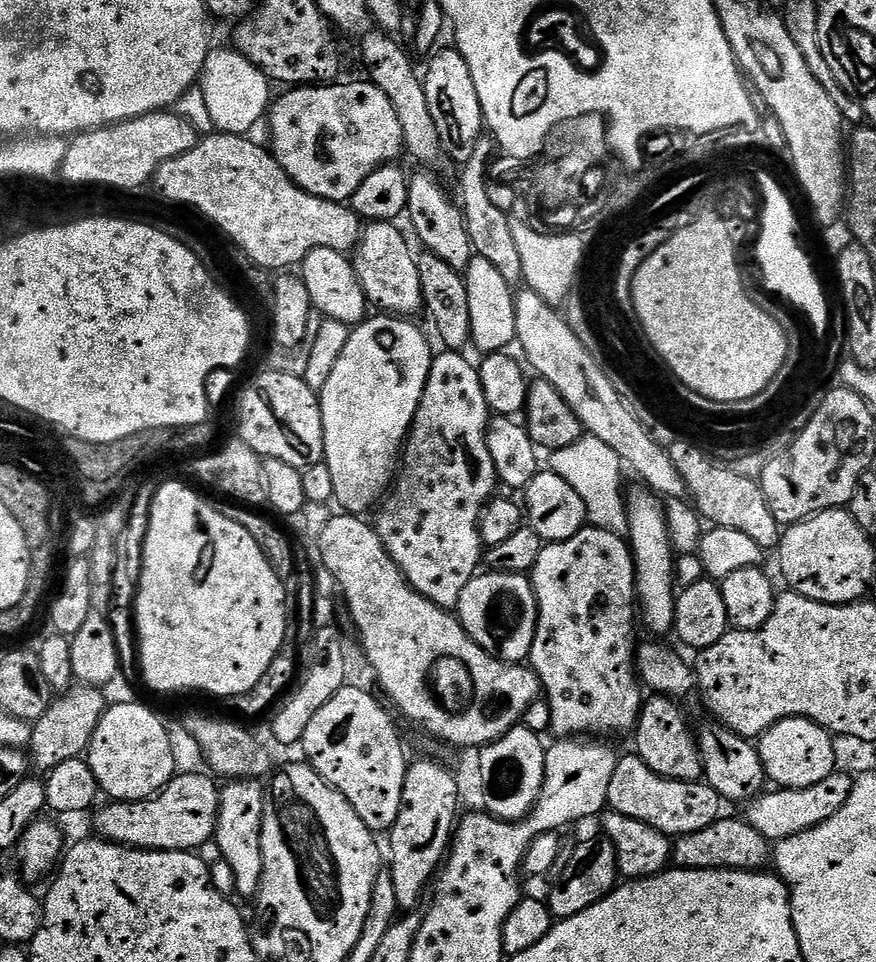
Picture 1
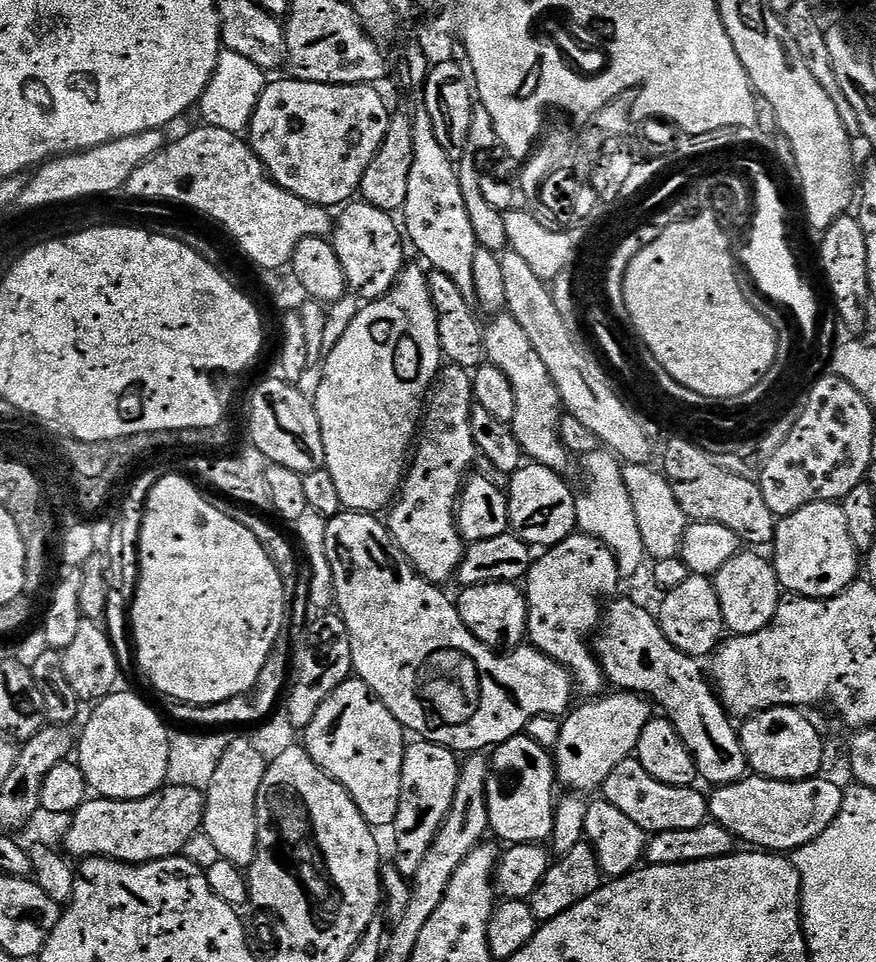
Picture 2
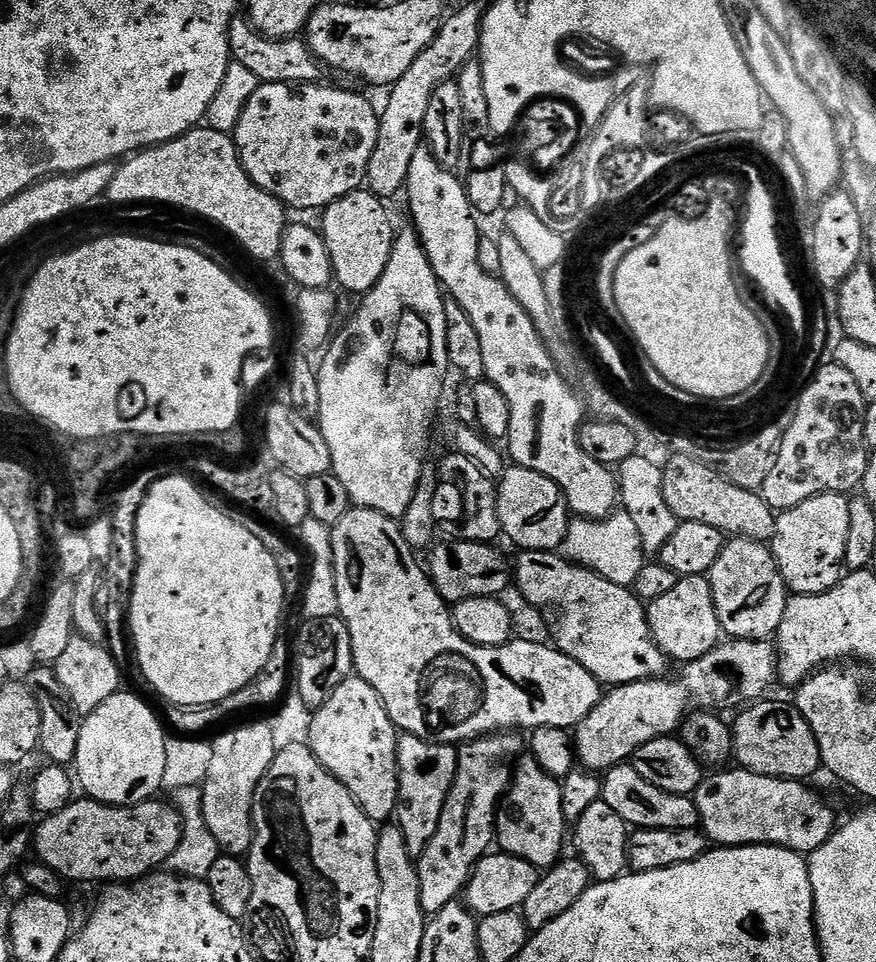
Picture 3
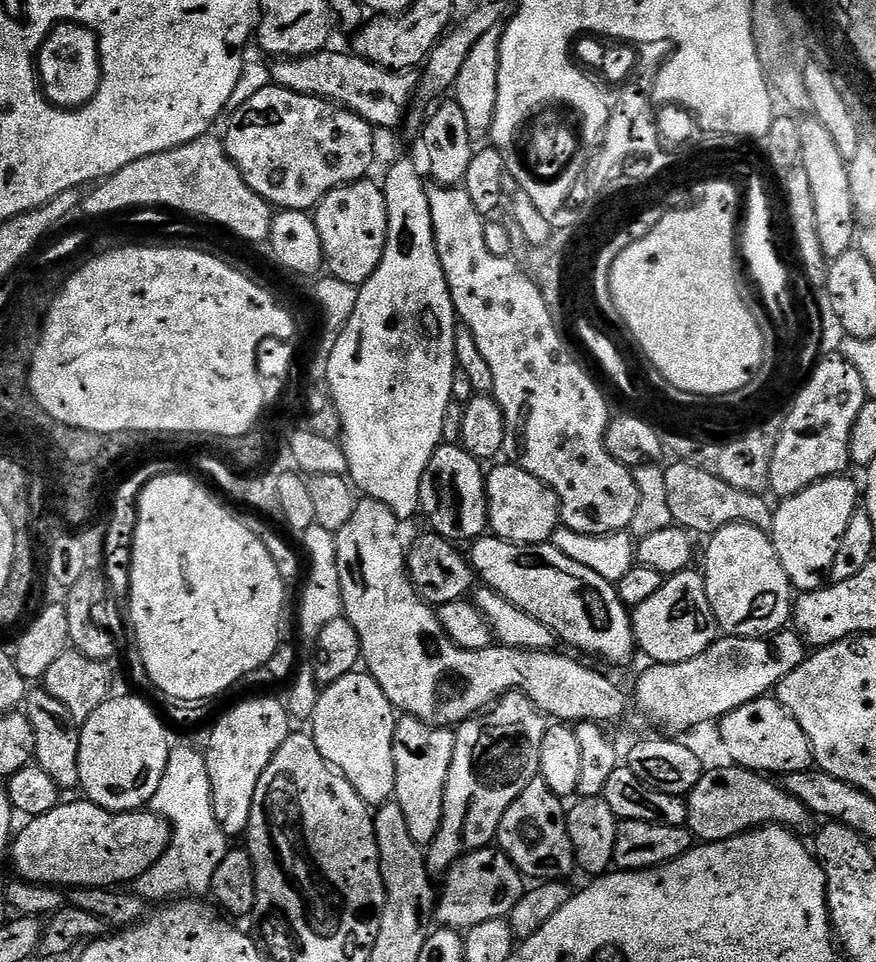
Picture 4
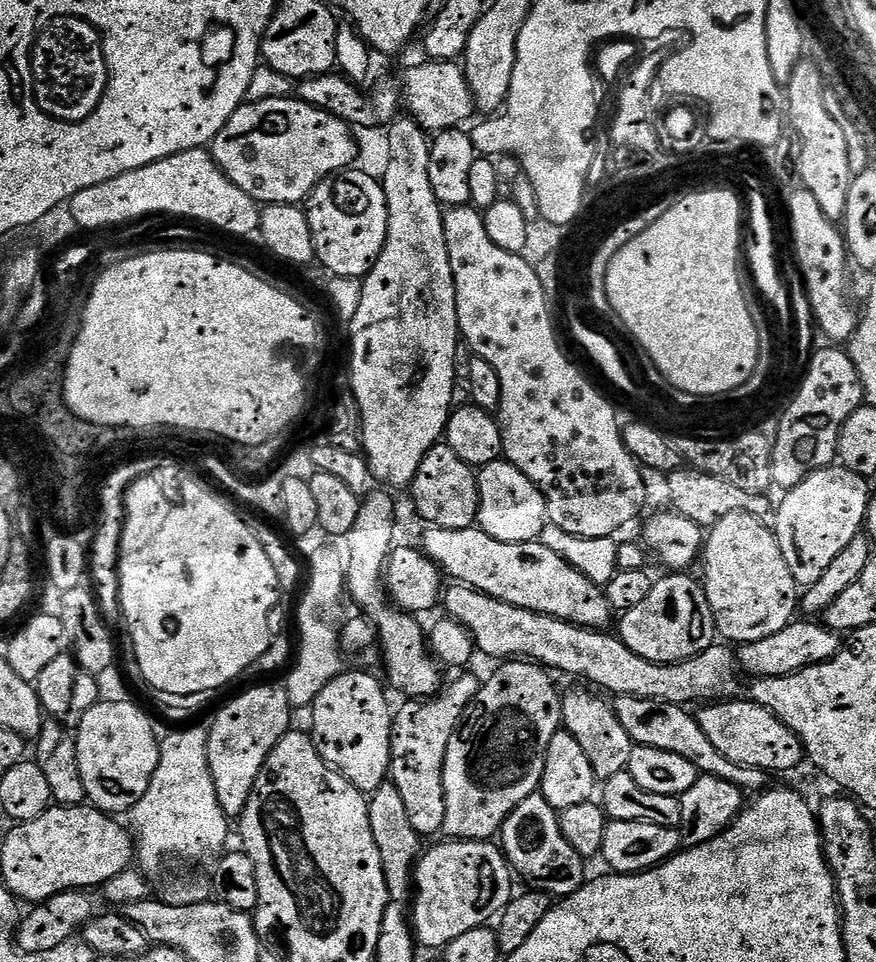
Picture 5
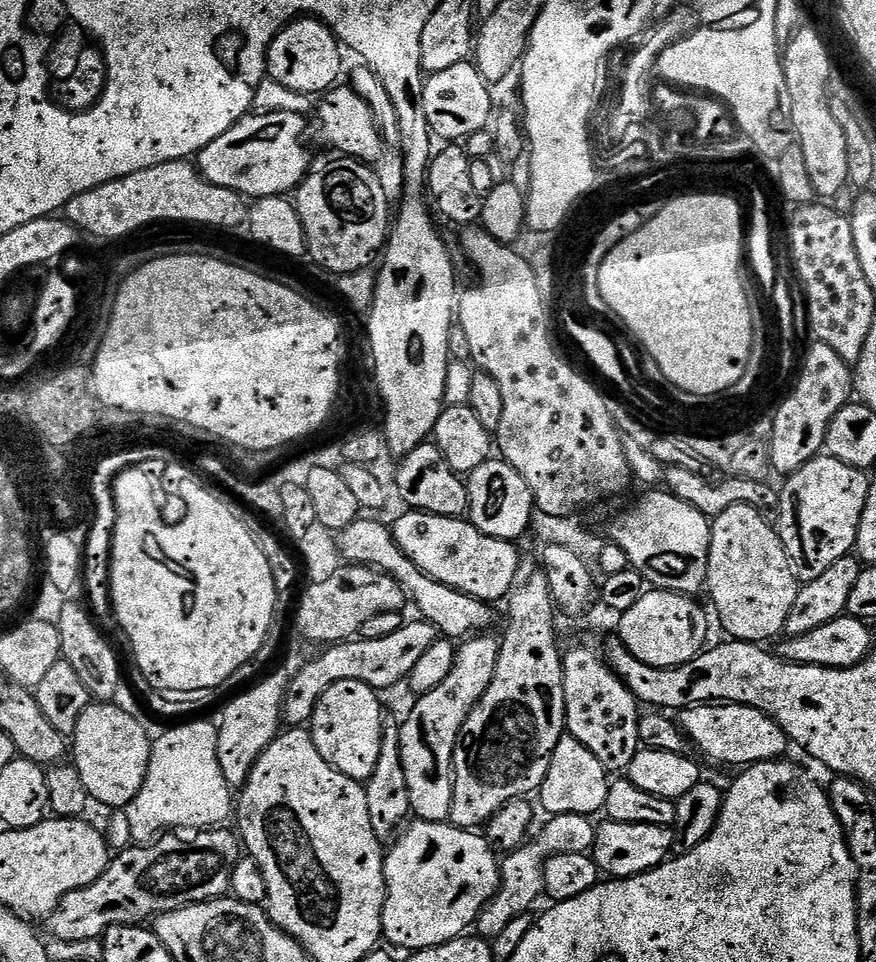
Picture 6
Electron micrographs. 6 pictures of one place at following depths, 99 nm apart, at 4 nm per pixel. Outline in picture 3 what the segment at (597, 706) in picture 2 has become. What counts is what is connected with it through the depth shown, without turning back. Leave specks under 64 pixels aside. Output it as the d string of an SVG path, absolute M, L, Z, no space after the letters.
M729 639L702 654L702 658L687 661L681 668L684 669L680 676L673 680L653 678L609 687L601 695L598 706L574 729L579 763L585 769L603 774L616 764L631 761L646 742L672 736L692 709L720 710L716 708L759 701L772 680L774 684L777 679L778 648L768 640Z

